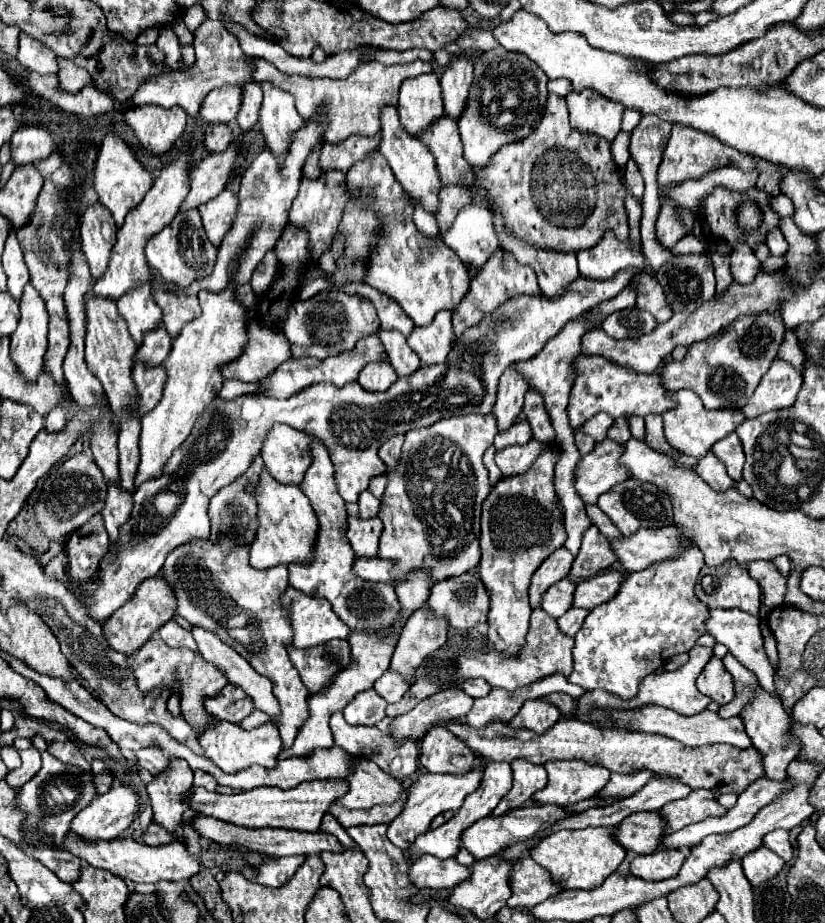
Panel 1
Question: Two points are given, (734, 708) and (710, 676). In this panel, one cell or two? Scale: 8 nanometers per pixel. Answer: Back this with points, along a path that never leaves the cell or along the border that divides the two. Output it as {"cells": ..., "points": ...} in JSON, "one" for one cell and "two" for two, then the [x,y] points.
{"cells":"two","points":[[722,659],[725,669],[733,676],[734,684],[732,701],[727,703],[727,706],[722,706]]}

